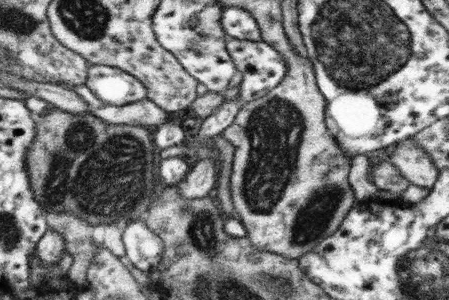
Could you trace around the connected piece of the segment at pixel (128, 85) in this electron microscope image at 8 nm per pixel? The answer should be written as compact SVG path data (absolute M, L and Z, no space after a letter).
M89 64L89 79L85 85L109 105L127 105L149 97L145 83L115 66Z

